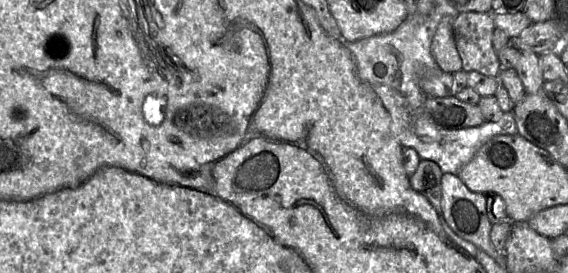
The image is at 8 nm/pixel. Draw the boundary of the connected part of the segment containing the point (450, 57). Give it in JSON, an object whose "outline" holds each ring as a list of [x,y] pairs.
{"outline":[[[444,16],[432,39],[430,50],[437,66],[446,73],[455,73],[462,69],[462,62],[456,48],[453,35],[453,24],[455,18]]]}

